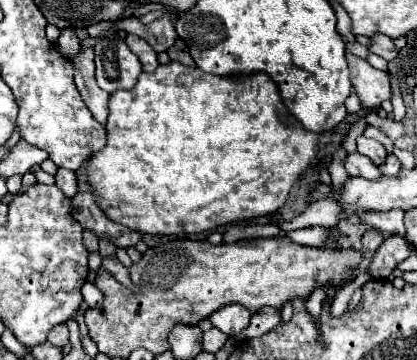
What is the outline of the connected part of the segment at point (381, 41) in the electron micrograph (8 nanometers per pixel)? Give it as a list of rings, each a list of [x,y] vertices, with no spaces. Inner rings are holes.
[[[373,35],[371,37],[371,45],[369,45],[369,51],[387,59],[387,61],[393,61],[397,57],[397,49],[393,45],[393,39],[387,37],[387,35]]]

